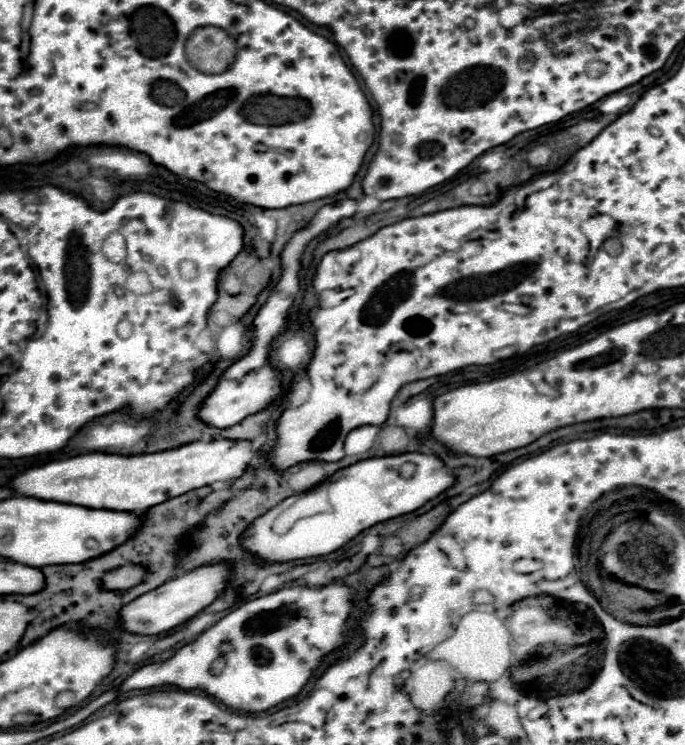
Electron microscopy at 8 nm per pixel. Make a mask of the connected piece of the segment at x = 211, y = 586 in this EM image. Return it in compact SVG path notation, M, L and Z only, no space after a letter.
M214 564L214 566L200 566L192 572L186 572L178 578L172 578L158 586L156 590L150 590L136 600L124 604L120 608L120 622L122 628L130 634L162 634L178 624L190 620L200 610L204 610L208 604L214 602L214 598L226 588L226 580L230 576L230 570L226 564Z

